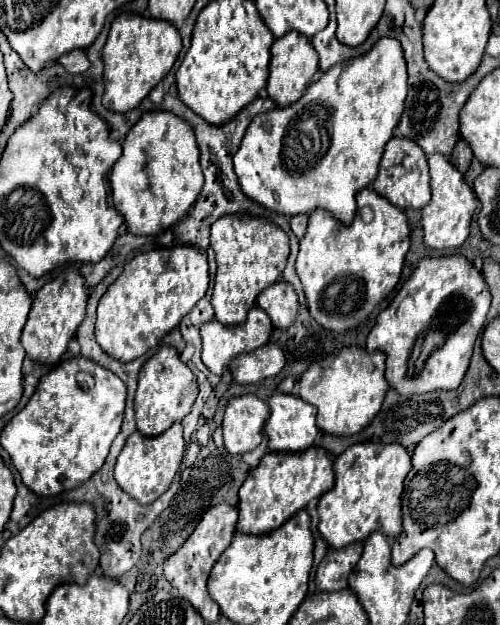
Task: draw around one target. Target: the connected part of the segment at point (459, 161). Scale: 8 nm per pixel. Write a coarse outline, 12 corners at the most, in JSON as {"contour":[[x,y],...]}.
{"contour":[[465,141],[453,149],[451,163],[465,173],[473,153]]}

